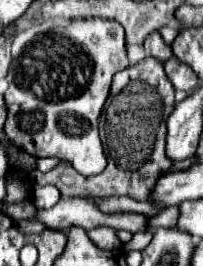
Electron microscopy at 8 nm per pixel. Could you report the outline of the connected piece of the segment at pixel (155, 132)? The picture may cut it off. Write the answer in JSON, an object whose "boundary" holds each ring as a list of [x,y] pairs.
{"boundary":[[[147,57],[137,65],[119,71],[113,77],[111,93],[99,117],[99,133],[107,155],[107,167],[99,175],[79,175],[71,163],[61,161],[55,169],[33,173],[33,185],[55,185],[61,195],[85,197],[89,193],[117,193],[139,201],[151,199],[155,183],[175,163],[165,153],[167,139],[167,117],[175,109],[175,87],[165,75],[159,59]]]}

